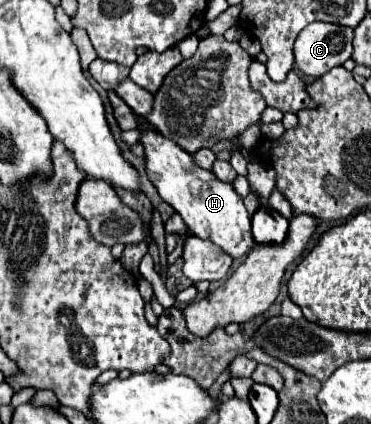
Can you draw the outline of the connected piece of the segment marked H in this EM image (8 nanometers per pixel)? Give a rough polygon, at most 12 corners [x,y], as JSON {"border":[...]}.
{"border":[[145,117],[139,143],[161,199],[233,259],[255,245],[233,185]]}

